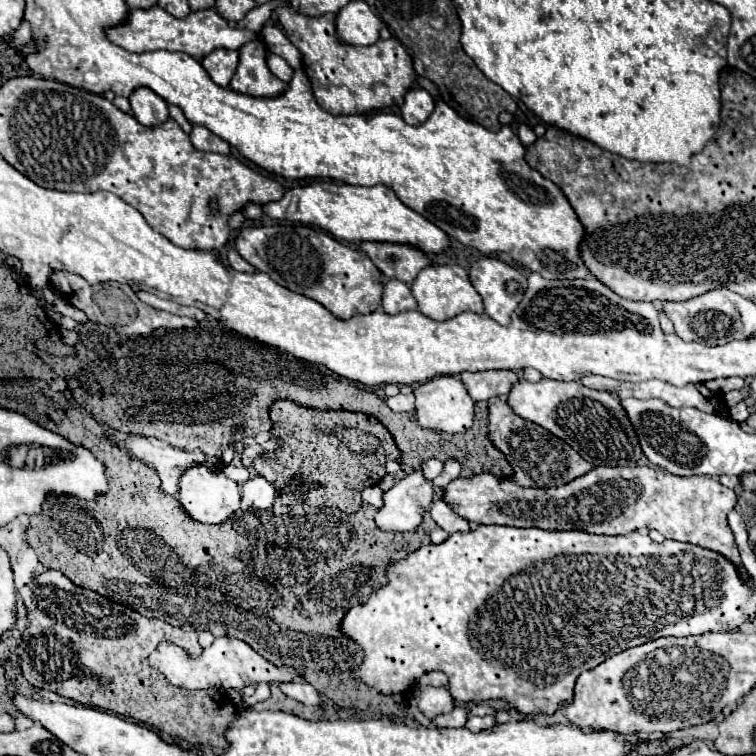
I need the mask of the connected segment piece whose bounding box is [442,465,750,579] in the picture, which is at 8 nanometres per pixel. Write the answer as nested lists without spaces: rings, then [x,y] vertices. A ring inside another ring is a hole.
[[[594,467],[590,473],[552,489],[526,489],[514,485],[510,479],[496,479],[490,473],[474,475],[474,477],[458,477],[448,483],[448,487],[442,493],[442,499],[448,503],[448,507],[458,513],[462,519],[470,523],[484,523],[484,525],[514,525],[514,527],[540,527],[540,529],[552,529],[552,531],[564,531],[564,529],[580,529],[594,535],[624,535],[638,527],[648,527],[660,531],[664,537],[682,541],[682,543],[694,543],[698,547],[716,551],[720,555],[726,555],[746,579],[750,579],[748,571],[742,567],[738,547],[734,543],[732,529],[726,521],[726,515],[736,505],[736,493],[728,487],[724,487],[718,479],[710,477],[676,477],[672,473],[664,473],[662,469],[654,467]]]

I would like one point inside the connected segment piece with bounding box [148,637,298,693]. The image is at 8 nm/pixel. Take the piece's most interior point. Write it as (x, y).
(224, 666)

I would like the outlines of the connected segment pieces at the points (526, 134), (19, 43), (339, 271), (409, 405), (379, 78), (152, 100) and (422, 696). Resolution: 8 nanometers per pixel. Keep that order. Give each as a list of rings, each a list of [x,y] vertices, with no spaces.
[[[524,123],[518,124],[517,135],[519,137],[520,142],[524,146],[528,146],[528,145],[534,143],[534,141],[536,141],[536,139],[537,139],[537,136],[534,134],[533,130]]]
[[[22,21],[20,29],[14,33],[14,37],[10,41],[10,47],[12,47],[14,55],[22,55],[22,49],[26,47],[28,39],[30,39],[30,25],[28,25],[28,21]]]
[[[306,225],[246,227],[240,229],[234,247],[258,271],[268,273],[290,291],[322,303],[338,319],[350,319],[352,315],[370,313],[380,307],[384,287],[382,273],[374,267],[370,257],[334,241],[320,229]]]
[[[400,393],[396,397],[388,397],[386,403],[392,411],[414,411],[414,395],[412,393],[410,395]]]
[[[278,7],[276,15],[288,39],[302,51],[302,65],[320,107],[332,115],[370,113],[380,109],[398,111],[402,107],[406,91],[416,81],[416,73],[412,57],[398,39],[380,39],[374,45],[356,47],[336,37],[336,13],[310,17],[296,13],[292,7]]]
[[[140,87],[130,95],[132,115],[146,127],[162,125],[168,119],[168,103],[150,89]]]
[[[418,685],[412,694],[420,701],[420,707],[418,707],[420,713],[424,713],[428,719],[442,715],[442,713],[450,713],[454,709],[454,699],[448,693],[448,689]]]

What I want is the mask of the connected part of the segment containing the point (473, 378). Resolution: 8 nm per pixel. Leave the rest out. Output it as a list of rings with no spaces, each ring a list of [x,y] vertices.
[[[462,371],[460,379],[474,401],[486,401],[492,395],[506,395],[518,381],[518,375],[514,371]]]

